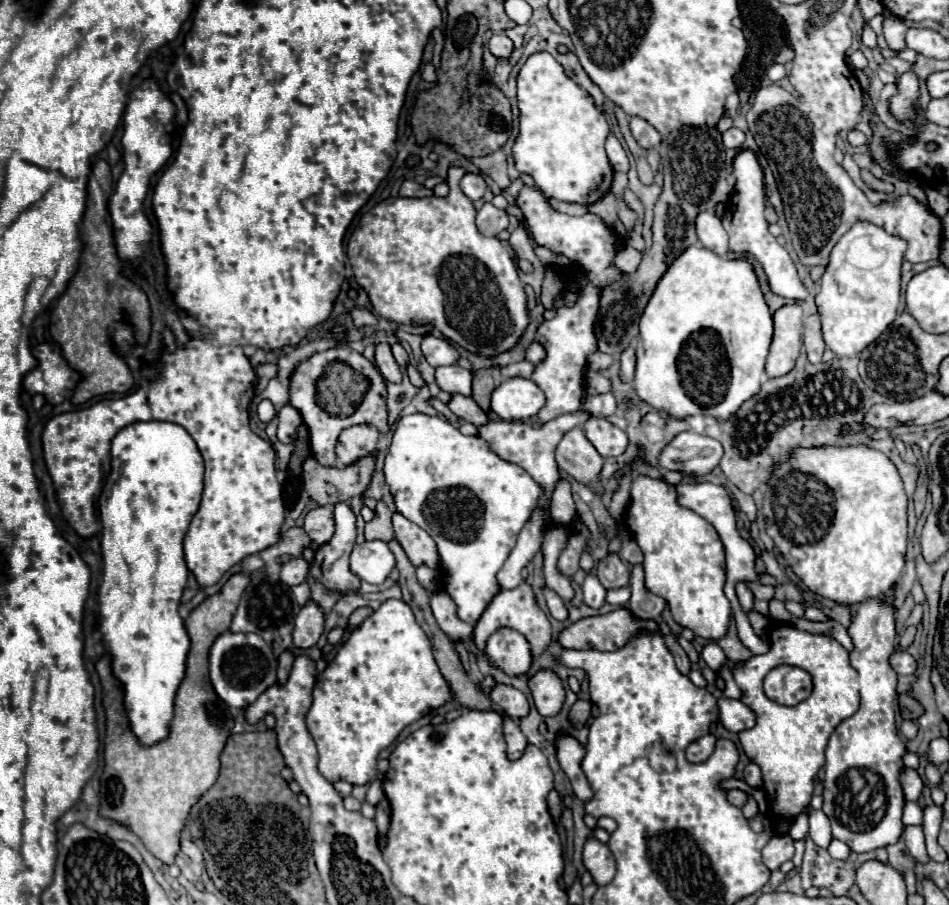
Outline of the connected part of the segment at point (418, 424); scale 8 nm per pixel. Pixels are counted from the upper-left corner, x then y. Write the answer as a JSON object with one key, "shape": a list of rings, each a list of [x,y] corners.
{"shape":[[[422,413],[406,415],[396,423],[384,463],[384,477],[394,495],[396,509],[436,541],[444,571],[444,591],[458,605],[458,617],[466,623],[476,623],[498,593],[496,573],[516,545],[520,529],[538,507],[544,489],[522,467],[500,459],[480,435],[466,437],[446,419]]]}

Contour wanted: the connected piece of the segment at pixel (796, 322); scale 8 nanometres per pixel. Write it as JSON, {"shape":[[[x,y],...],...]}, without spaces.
{"shape":[[[784,305],[774,313],[774,339],[766,361],[770,379],[782,377],[792,371],[802,345],[802,307]]]}

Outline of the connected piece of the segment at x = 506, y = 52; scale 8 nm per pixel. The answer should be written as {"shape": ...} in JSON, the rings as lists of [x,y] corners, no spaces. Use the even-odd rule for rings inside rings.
{"shape":[[[504,33],[492,35],[492,39],[490,39],[488,45],[490,45],[492,55],[498,57],[498,59],[508,59],[508,57],[512,55],[512,51],[514,51],[514,43],[512,43],[512,39],[508,39]]]}

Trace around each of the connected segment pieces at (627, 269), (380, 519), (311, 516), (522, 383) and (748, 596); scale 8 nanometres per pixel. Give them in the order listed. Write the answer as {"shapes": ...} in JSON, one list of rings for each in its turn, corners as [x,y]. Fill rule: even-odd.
{"shapes":[[[[624,245],[618,249],[614,263],[622,273],[634,273],[636,267],[640,265],[640,259],[642,259],[642,253],[638,249],[634,249],[632,245]]],[[[378,501],[376,505],[376,515],[370,523],[366,523],[366,529],[364,529],[364,535],[366,535],[366,541],[374,541],[374,539],[380,539],[380,541],[392,541],[394,539],[394,529],[392,529],[392,511],[388,509],[388,505],[384,501]]],[[[316,507],[306,515],[304,531],[310,535],[310,539],[318,545],[328,543],[334,535],[334,513],[330,507]]],[[[510,377],[492,393],[492,411],[506,421],[532,419],[542,409],[546,397],[542,389],[524,377]]],[[[738,583],[738,585],[736,585],[736,593],[738,593],[738,599],[740,599],[742,611],[744,611],[744,613],[754,611],[754,595],[752,595],[752,591],[748,589],[748,585],[746,585],[746,583]]]]}

